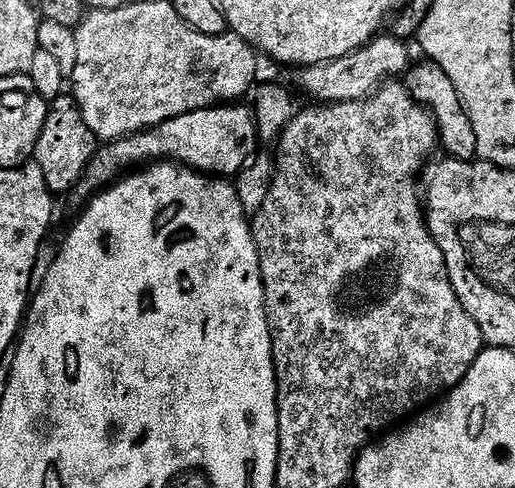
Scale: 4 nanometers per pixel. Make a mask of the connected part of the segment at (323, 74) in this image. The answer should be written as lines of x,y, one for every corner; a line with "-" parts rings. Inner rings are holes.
380,35
372,39
360,50
337,58
336,61
318,62
314,66
297,68
292,74
293,83
319,102
344,103
348,100
360,100
387,82
401,76
409,70
407,44
391,35

